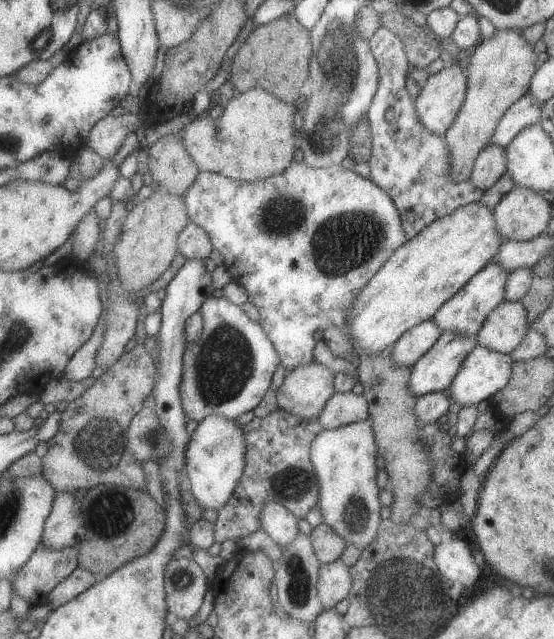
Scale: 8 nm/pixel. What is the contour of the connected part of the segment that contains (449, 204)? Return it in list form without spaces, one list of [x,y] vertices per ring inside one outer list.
[[[377,27],[368,40],[371,54],[377,63],[378,85],[366,115],[370,128],[370,157],[368,160],[370,179],[375,186],[384,190],[393,201],[399,211],[401,224],[405,236],[413,238],[424,226],[438,218],[452,213],[458,206],[463,206],[473,201],[479,201],[484,193],[483,189],[477,188],[471,181],[465,180],[460,183],[452,183],[448,177],[448,150],[442,137],[431,134],[418,121],[414,109],[414,99],[409,97],[405,89],[408,60],[404,51],[403,43],[387,27]]]

